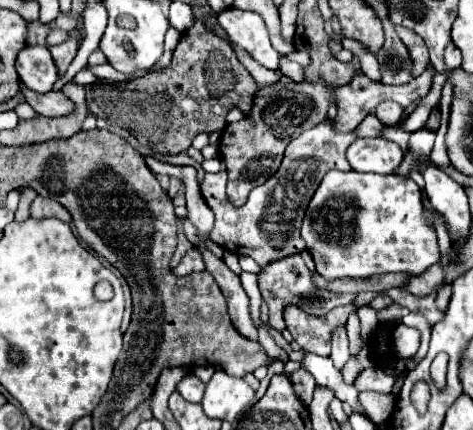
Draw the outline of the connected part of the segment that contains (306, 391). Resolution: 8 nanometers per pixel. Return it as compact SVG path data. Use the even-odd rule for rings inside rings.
M297 369L295 373L289 375L295 383L295 393L297 397L301 397L301 401L305 401L305 405L309 405L311 397L313 397L313 389L315 389L315 379L309 377L309 373L305 373L303 369Z

